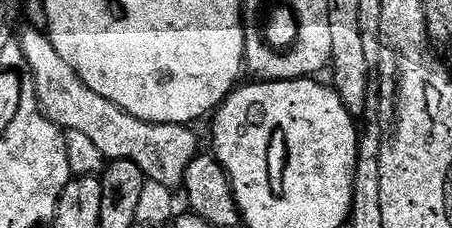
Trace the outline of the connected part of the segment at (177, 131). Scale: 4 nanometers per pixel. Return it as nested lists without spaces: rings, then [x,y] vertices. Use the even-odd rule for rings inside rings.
[[[28,29],[19,34],[18,45],[24,52],[24,61],[32,72],[30,84],[36,90],[36,98],[40,104],[40,112],[46,119],[54,122],[59,129],[65,131],[82,131],[102,151],[109,161],[129,161],[143,171],[147,180],[162,183],[167,189],[179,190],[184,183],[186,167],[198,156],[196,137],[186,125],[159,125],[138,119],[126,111],[122,111],[110,99],[102,99],[102,95],[94,95],[86,83],[54,51],[54,43],[47,32]]]

